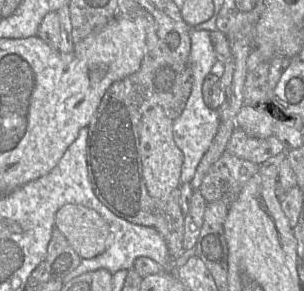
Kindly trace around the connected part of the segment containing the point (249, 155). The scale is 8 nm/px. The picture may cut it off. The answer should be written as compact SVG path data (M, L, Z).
M237 127L232 132L225 151L238 158L257 164L261 164L279 153L286 152L285 146L276 136L256 138L247 135Z

